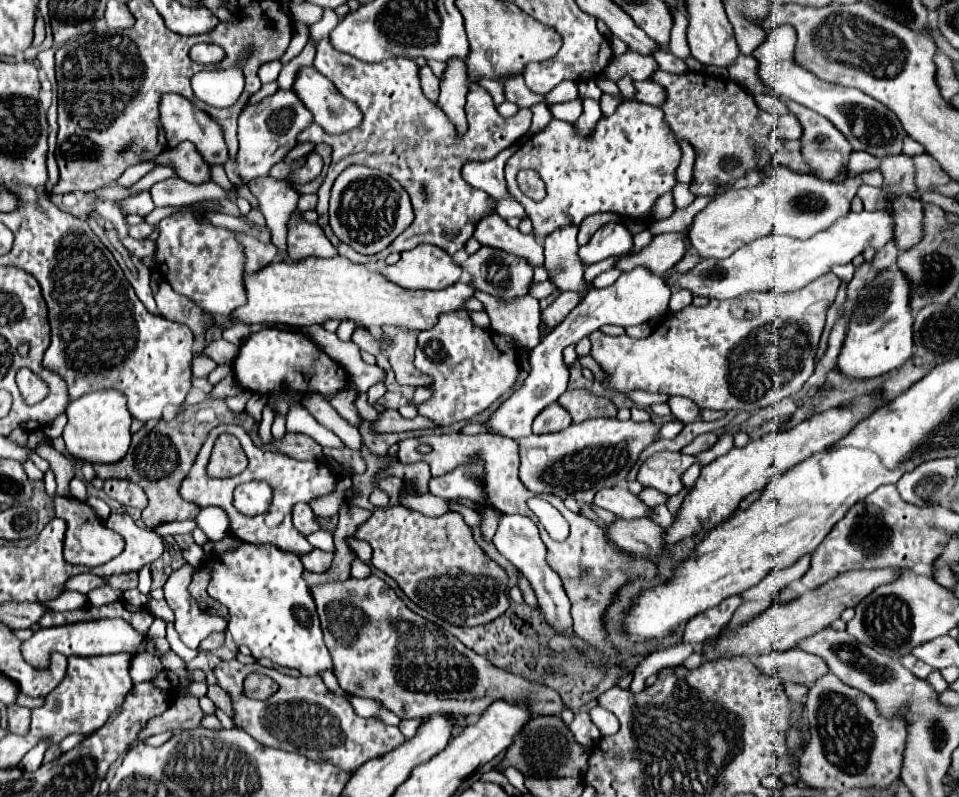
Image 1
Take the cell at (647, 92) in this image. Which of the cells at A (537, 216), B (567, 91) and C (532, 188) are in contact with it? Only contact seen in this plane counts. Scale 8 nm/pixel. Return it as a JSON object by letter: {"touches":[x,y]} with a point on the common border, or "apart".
{"A":{"touches":[645,103]},"B":"apart","C":"apart"}

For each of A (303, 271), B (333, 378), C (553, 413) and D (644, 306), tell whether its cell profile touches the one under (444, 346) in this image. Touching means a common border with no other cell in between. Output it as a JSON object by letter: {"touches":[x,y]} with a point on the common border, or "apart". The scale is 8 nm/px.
{"A":{"touches":[438,317]},"B":"apart","C":"apart","D":{"touches":[511,391]}}

